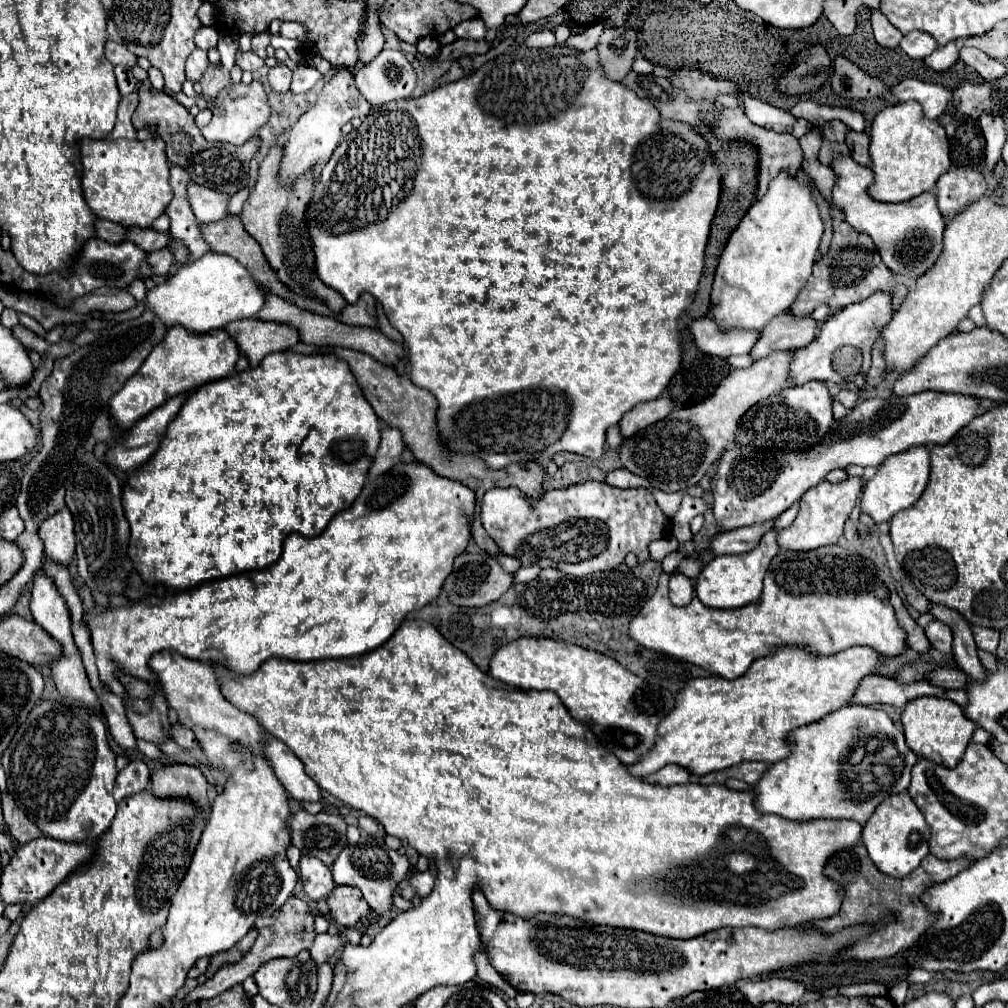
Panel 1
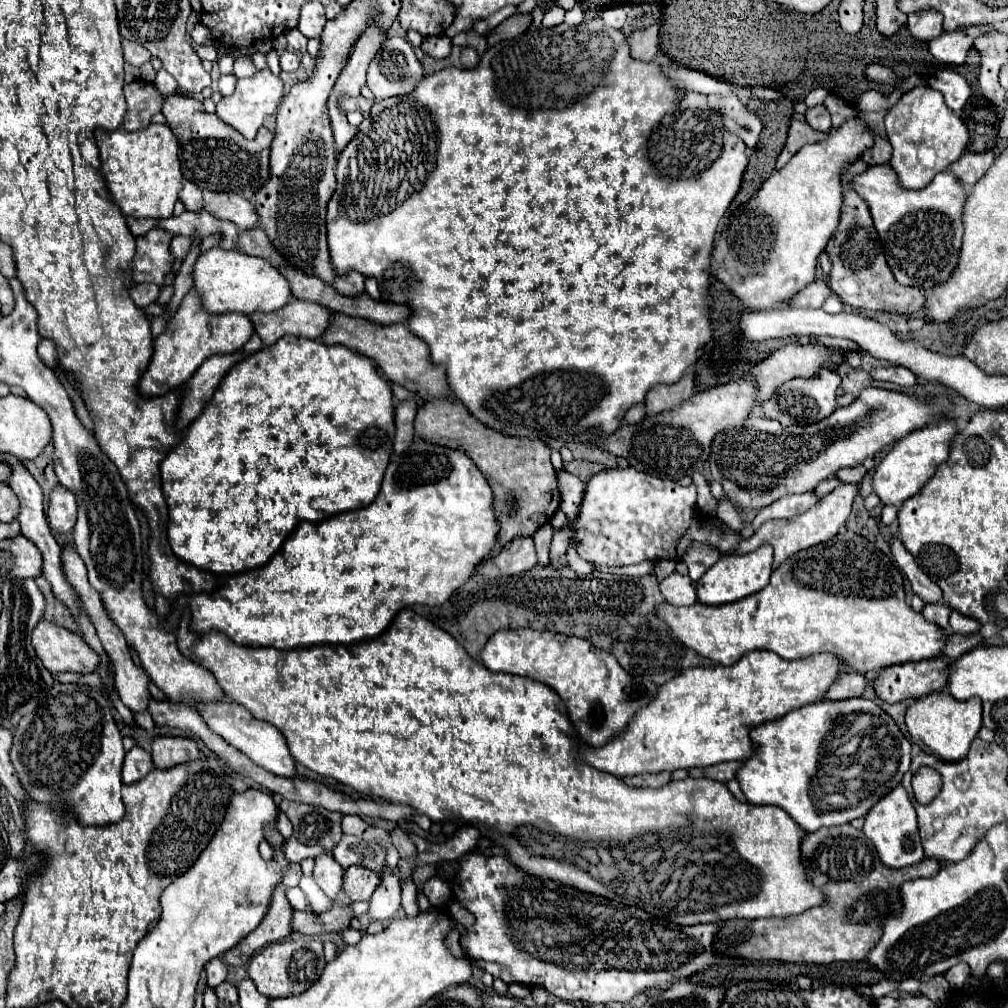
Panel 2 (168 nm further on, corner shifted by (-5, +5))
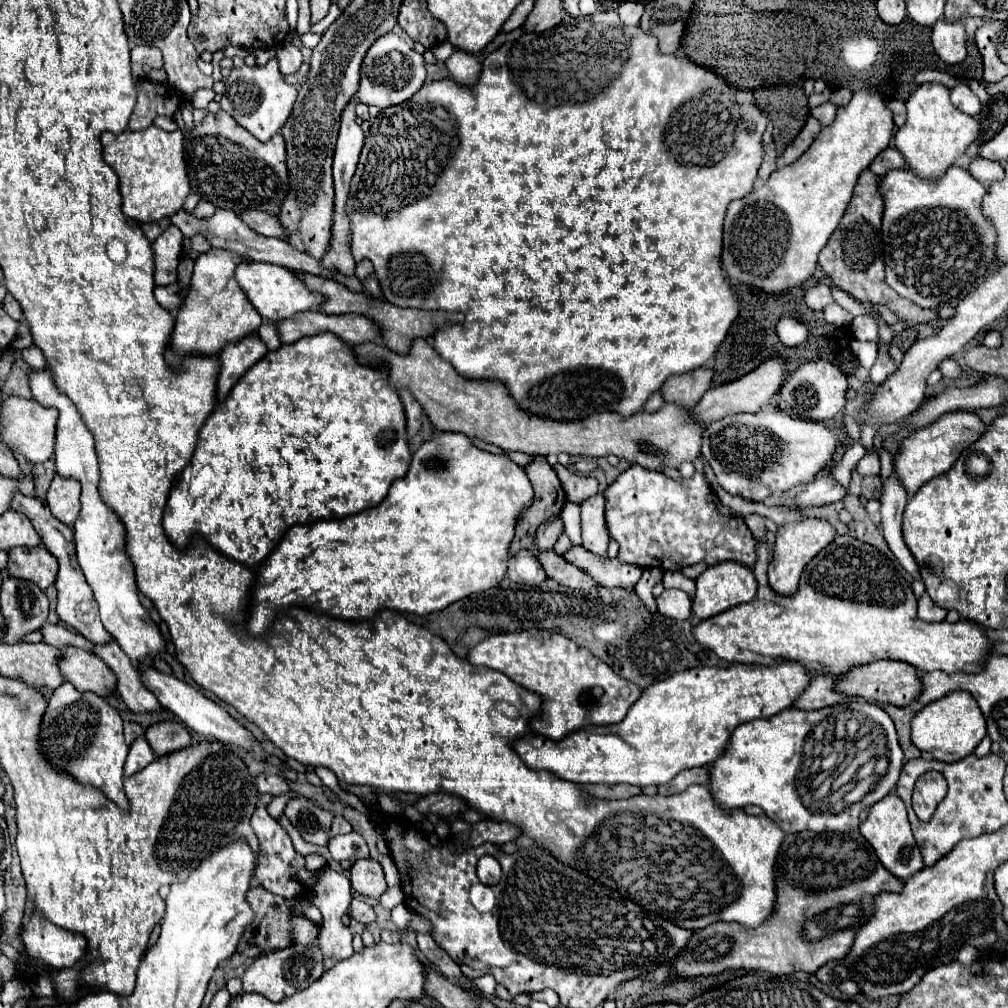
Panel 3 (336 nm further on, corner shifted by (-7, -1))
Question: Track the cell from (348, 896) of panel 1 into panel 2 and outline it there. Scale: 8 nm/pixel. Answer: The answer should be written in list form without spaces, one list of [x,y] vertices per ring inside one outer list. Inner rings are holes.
[[[352,865],[344,873],[342,889],[352,901],[368,901],[376,891],[376,887],[380,885],[380,881],[382,881],[382,873],[372,871],[368,867],[362,869],[358,865]]]

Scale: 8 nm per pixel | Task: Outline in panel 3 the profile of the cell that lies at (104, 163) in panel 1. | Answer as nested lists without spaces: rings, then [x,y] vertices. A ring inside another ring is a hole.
[[[148,127],[142,131],[124,131],[120,135],[104,133],[104,161],[116,171],[122,193],[122,213],[138,223],[160,221],[182,209],[184,199],[190,193],[190,181],[184,165],[182,131],[168,133],[160,127]]]

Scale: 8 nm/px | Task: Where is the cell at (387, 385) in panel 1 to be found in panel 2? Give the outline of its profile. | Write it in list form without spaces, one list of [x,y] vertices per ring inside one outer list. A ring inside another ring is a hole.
[[[434,401],[418,409],[416,433],[430,443],[464,449],[476,461],[482,475],[488,479],[500,521],[498,543],[506,545],[514,537],[534,535],[538,527],[548,523],[560,507],[560,491],[556,481],[556,469],[550,463],[550,447],[540,439],[530,437],[506,437],[492,427],[486,427],[474,419],[460,401]],[[512,501],[516,501],[516,511],[510,515]]]

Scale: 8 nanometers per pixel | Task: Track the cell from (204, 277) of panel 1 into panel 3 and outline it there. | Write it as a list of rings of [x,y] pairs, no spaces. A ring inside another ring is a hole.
[[[244,261],[240,265],[236,265],[236,281],[240,285],[240,289],[246,293],[248,301],[254,305],[254,309],[268,321],[280,321],[280,319],[288,319],[294,317],[300,311],[308,311],[308,309],[318,309],[322,297],[308,291],[306,285],[296,279],[292,275],[290,269],[284,269],[280,265],[272,265],[272,263],[256,263],[256,261]]]

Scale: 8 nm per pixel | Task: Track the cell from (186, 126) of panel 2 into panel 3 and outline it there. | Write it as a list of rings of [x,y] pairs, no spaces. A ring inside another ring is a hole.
[[[208,113],[190,133],[184,137],[184,159],[188,167],[188,179],[192,191],[220,209],[248,211],[258,209],[266,213],[278,213],[278,207],[288,191],[286,149],[284,137],[276,133],[270,141],[262,143],[240,127],[228,113]],[[204,137],[224,137],[230,145],[194,145]]]

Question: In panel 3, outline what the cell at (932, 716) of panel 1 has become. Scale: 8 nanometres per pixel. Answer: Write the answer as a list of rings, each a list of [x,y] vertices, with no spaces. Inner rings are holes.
[[[956,691],[946,695],[944,699],[924,705],[910,721],[910,731],[912,731],[912,743],[922,753],[932,753],[932,755],[936,753],[934,757],[942,761],[958,761],[968,757],[976,749],[976,745],[984,739],[986,721],[976,699],[972,699],[968,691]],[[944,755],[950,755],[954,759],[944,759]]]

